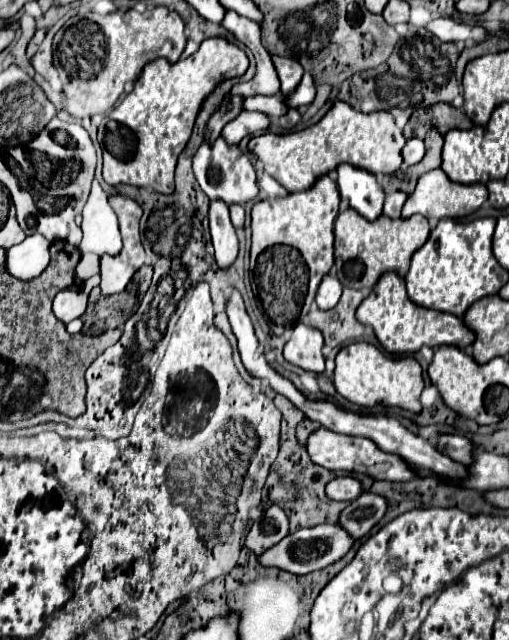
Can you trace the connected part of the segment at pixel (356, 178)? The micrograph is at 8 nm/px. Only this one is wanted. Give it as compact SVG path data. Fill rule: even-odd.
M341 164L337 168L337 186L341 198L347 198L349 206L365 220L377 220L381 216L385 192L371 172Z

